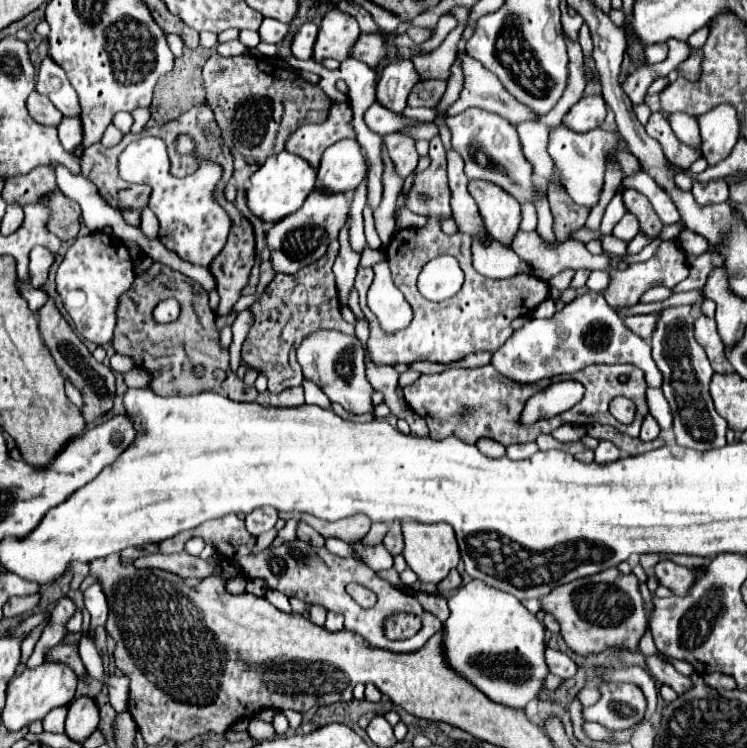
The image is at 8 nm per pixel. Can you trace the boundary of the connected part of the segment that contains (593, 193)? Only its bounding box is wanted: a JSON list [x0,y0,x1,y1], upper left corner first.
[549,126,617,208]

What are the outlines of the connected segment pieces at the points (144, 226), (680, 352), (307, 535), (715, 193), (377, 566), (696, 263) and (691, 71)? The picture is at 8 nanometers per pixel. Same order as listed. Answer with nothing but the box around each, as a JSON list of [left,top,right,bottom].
[[141,208,159,240],[653,306,727,450],[297,520,325,546],[693,180,729,206],[353,544,393,570],[673,250,723,292],[681,50,703,80]]

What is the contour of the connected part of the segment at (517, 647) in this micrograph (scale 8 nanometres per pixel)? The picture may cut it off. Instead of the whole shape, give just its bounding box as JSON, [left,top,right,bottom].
[443,580,549,708]

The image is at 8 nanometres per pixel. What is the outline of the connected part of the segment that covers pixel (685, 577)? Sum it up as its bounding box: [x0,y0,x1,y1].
[655,560,695,594]

